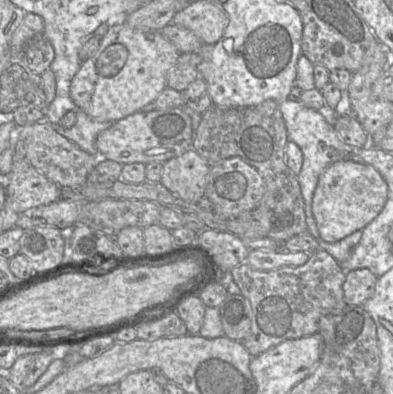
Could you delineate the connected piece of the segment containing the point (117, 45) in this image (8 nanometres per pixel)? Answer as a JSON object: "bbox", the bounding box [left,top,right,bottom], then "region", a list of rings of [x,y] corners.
{"bbox":[70,20,180,122],"region":[[[124,20],[114,21],[106,35],[101,39],[97,51],[82,62],[72,80],[70,97],[81,110],[98,122],[116,122],[156,100],[167,87],[168,72],[176,64],[180,52],[161,31],[141,31],[127,25]]]}

